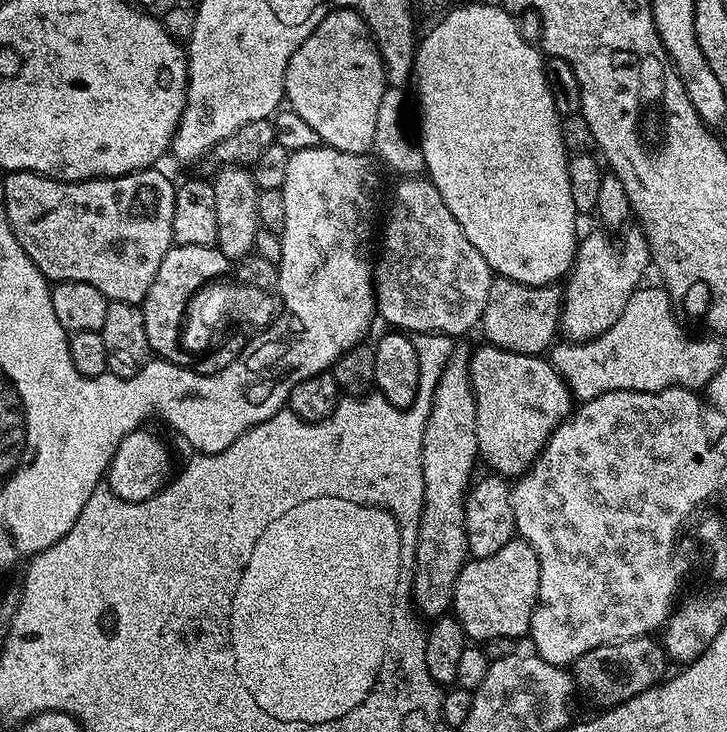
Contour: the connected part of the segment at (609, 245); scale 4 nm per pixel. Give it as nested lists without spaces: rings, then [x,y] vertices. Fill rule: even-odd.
[[[631,227],[623,229],[620,244],[615,244],[604,230],[592,232],[577,243],[576,258],[563,285],[560,306],[560,332],[568,335],[565,337],[569,341],[593,340],[610,330],[610,326],[622,318],[626,302],[630,302],[637,288],[641,287],[643,280],[640,279],[650,268],[652,255],[644,233],[639,227]]]

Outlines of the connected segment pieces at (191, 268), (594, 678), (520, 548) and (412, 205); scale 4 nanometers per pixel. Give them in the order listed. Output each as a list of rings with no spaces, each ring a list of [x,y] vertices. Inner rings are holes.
[[[176,244],[166,254],[166,258],[162,258],[162,266],[158,266],[158,274],[154,274],[154,282],[150,282],[150,290],[146,290],[146,298],[139,305],[142,322],[146,322],[146,338],[157,357],[171,364],[180,364],[180,356],[176,356],[176,320],[180,320],[180,308],[184,308],[184,300],[188,300],[188,292],[192,292],[196,284],[211,284],[227,277],[227,272],[229,275],[230,262],[226,254],[210,244]]]
[[[651,635],[639,636],[623,640],[617,644],[598,646],[598,650],[590,650],[582,654],[574,665],[574,679],[577,689],[592,696],[601,709],[615,708],[617,704],[630,698],[640,696],[648,688],[652,688],[669,671],[670,661],[664,653],[664,645]]]
[[[514,538],[498,550],[498,554],[490,554],[490,558],[472,558],[458,574],[458,582],[452,591],[452,607],[457,622],[462,626],[465,637],[472,642],[483,642],[490,638],[523,637],[527,633],[532,612],[536,609],[538,598],[538,554],[534,554],[534,546],[525,540]]]
[[[404,178],[399,183],[400,185],[392,192],[392,205],[388,208],[388,221],[382,224],[382,232],[384,228],[384,245],[381,248],[379,245],[378,259],[374,264],[376,310],[379,319],[381,321],[384,319],[388,326],[405,334],[437,332],[443,336],[453,338],[464,336],[472,327],[475,329],[479,325],[482,314],[486,310],[486,298],[490,298],[490,286],[494,279],[492,268],[486,262],[486,258],[482,258],[482,254],[478,254],[478,250],[474,250],[474,245],[471,244],[470,238],[466,238],[462,226],[458,226],[458,218],[454,218],[454,214],[450,214],[450,206],[446,206],[446,202],[442,202],[442,194],[438,194],[438,190],[432,185],[431,180],[427,178]]]

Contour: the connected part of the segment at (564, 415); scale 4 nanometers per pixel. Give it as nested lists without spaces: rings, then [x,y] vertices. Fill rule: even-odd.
[[[487,342],[481,348],[472,348],[468,357],[470,382],[476,403],[476,437],[478,438],[478,456],[489,464],[495,475],[505,478],[519,478],[538,458],[548,437],[560,423],[568,419],[574,408],[574,397],[568,389],[568,383],[556,368],[540,354],[511,352]]]

